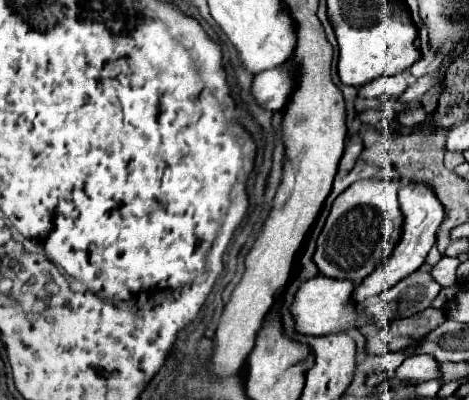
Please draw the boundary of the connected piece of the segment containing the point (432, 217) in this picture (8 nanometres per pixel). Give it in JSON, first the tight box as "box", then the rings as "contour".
{"box":[353,183,443,305],"contour":[[[407,183],[405,187],[401,187],[399,189],[399,209],[403,213],[401,241],[395,245],[391,257],[381,261],[377,265],[377,269],[369,277],[365,277],[365,281],[361,281],[355,287],[355,293],[353,293],[353,303],[355,305],[363,305],[367,299],[375,297],[377,293],[383,293],[385,289],[393,287],[397,281],[401,281],[407,275],[411,275],[413,271],[417,271],[423,265],[423,261],[425,261],[427,253],[431,251],[431,247],[435,245],[435,233],[437,233],[437,227],[443,221],[443,205],[439,203],[439,199],[431,191],[431,187],[429,185],[419,185],[419,183]]]}

